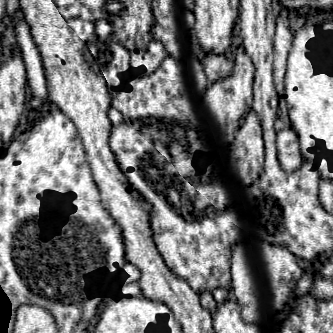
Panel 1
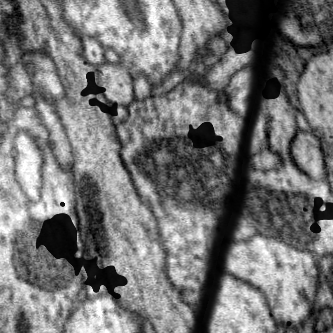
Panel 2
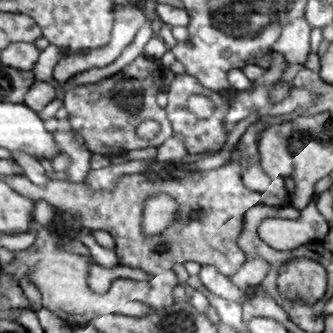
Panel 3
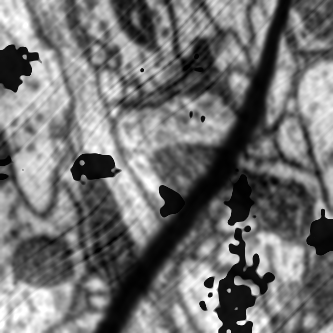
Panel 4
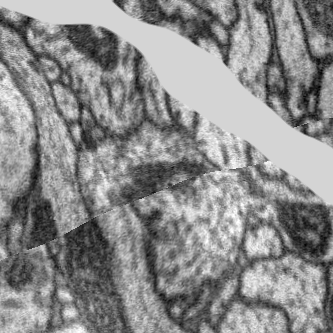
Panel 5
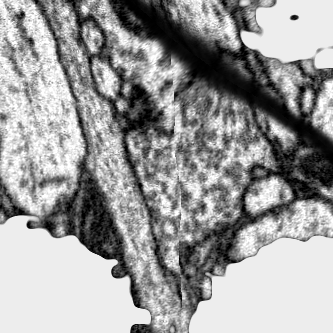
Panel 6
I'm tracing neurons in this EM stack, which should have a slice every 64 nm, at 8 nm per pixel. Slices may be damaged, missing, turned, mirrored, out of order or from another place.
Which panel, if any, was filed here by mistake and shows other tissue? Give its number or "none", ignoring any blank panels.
3

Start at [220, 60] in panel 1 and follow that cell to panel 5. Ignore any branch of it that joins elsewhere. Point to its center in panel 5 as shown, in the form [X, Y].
[276, 83]

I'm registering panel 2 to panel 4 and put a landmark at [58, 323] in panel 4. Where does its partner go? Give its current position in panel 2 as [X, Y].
[62, 318]

